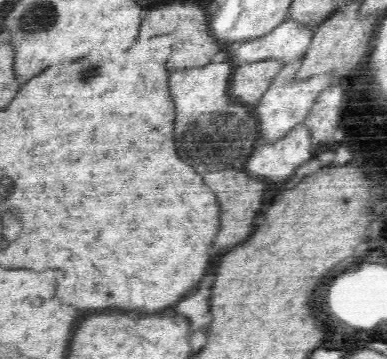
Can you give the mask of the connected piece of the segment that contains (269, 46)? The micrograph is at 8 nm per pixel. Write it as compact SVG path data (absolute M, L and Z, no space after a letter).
M286 19L269 33L230 48L231 61L235 67L267 58L291 63L305 55L314 32L307 24L301 26L295 20Z

